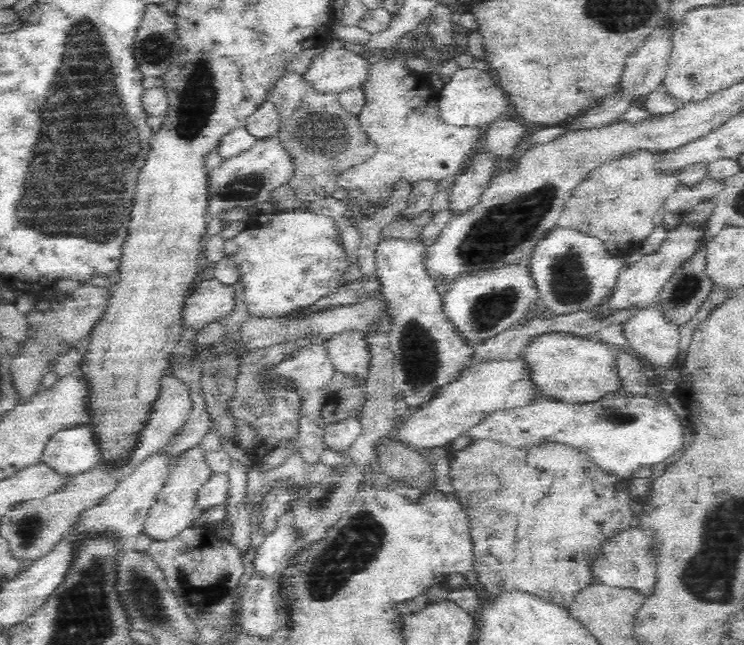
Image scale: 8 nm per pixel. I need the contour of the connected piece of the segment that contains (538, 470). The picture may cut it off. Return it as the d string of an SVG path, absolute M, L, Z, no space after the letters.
M473 438L464 449L453 452L449 462L449 476L455 489L451 496L466 513L471 537L474 541L474 572L477 572L478 580L495 597L502 593L518 591L530 593L544 602L568 608L574 602L577 594L591 583L593 578L592 566L603 553L605 542L616 538L622 531L625 533L635 523L633 512L630 510L632 500L629 498L629 479L623 479L598 466L587 452L575 446L564 444L564 442L540 442L540 444L528 442L524 446L512 446L494 438Z

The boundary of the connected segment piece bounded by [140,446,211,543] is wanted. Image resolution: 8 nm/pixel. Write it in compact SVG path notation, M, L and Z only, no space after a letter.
M196 446L188 449L183 454L173 473L169 476L168 482L158 494L156 503L148 510L140 533L148 536L152 542L165 543L173 541L194 522L196 492L200 488L200 484L211 475L208 465L204 465L202 452L203 450Z

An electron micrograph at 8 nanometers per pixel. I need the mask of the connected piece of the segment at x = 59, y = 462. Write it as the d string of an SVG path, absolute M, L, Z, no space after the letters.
M88 425L68 427L50 436L42 448L40 463L60 477L88 472L96 465L96 445Z

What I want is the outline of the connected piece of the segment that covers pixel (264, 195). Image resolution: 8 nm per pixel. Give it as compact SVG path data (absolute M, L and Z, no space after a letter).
M278 136L257 140L253 147L232 158L223 160L214 170L206 171L206 218L225 219L236 208L251 208L258 202L268 201L270 192L292 177L293 165L288 153L282 149Z

